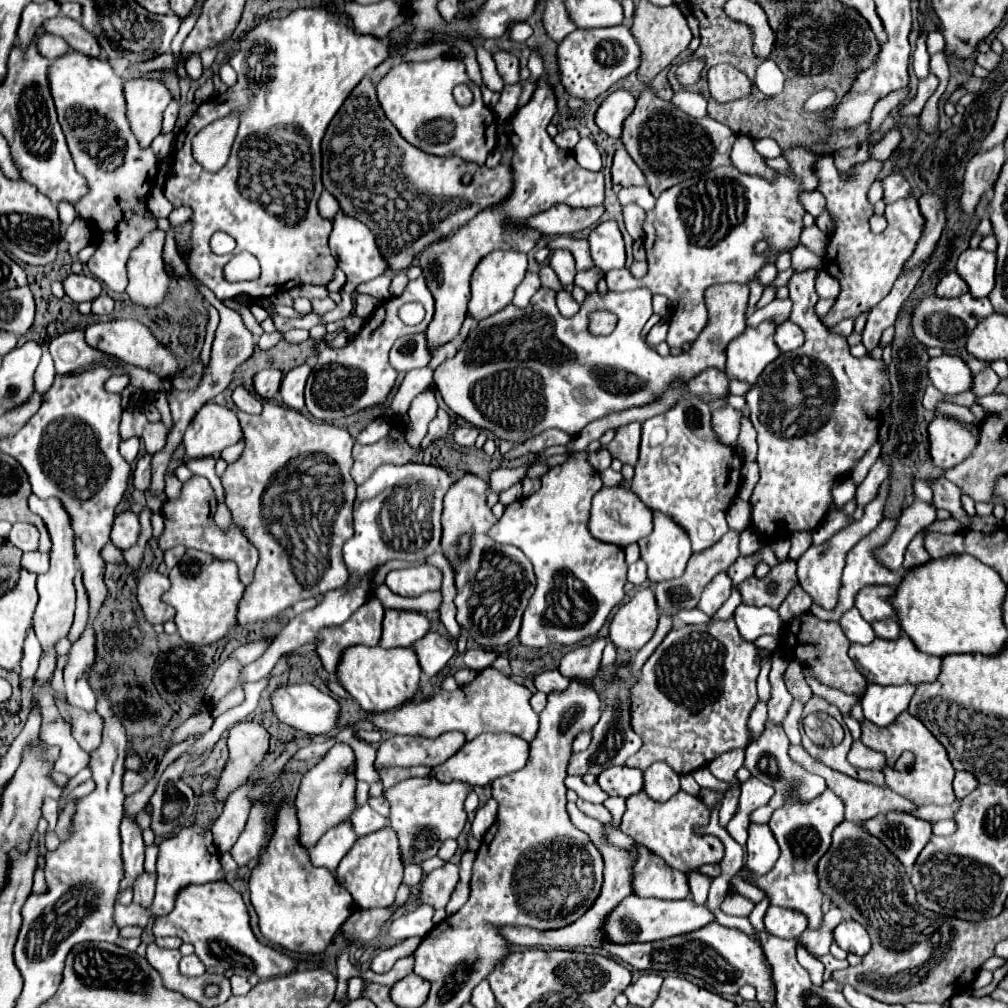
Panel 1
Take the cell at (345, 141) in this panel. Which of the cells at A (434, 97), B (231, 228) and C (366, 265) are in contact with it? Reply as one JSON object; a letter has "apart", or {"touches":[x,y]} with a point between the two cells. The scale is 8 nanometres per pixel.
{"A":{"touches":[415,145]},"B":{"touches":[328,126]},"C":{"touches":[372,233]}}

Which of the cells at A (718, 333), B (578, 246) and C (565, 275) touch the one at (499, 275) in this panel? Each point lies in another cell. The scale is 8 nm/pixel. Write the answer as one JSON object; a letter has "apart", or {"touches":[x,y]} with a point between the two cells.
{"A":{"touches":[494,312]},"B":"apart","C":"apart"}

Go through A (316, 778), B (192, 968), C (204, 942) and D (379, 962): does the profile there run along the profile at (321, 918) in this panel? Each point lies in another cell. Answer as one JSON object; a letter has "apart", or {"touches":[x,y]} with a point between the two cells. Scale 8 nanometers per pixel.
{"A":{"touches":[299,828]},"B":"apart","C":{"touches":[270,944]},"D":"apart"}

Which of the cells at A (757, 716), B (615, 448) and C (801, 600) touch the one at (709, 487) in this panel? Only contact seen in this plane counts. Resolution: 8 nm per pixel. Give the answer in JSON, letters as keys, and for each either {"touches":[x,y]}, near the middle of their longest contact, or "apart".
{"A":"apart","B":{"touches":[638,445]},"C":"apart"}

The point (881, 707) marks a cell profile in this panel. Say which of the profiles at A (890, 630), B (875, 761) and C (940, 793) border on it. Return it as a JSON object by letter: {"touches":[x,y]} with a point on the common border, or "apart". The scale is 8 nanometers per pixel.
{"A":"apart","B":"apart","C":{"touches":[885,725]}}

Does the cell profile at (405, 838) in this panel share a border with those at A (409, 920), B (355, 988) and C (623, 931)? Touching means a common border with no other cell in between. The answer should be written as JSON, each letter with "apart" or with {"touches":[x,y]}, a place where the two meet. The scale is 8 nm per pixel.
{"A":"apart","B":"apart","C":"apart"}

